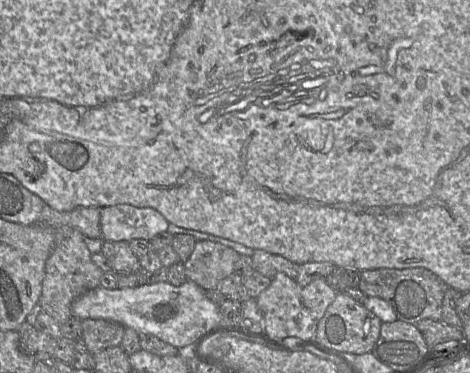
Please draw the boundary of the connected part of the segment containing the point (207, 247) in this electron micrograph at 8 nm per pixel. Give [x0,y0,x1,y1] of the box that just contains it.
[184,240,240,291]

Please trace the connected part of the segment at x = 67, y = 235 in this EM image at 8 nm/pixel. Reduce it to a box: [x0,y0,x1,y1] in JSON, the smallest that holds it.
[36,204,103,324]

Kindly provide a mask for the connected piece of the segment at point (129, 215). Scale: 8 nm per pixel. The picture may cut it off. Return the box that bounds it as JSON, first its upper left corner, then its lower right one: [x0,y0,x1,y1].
[100,204,169,241]

